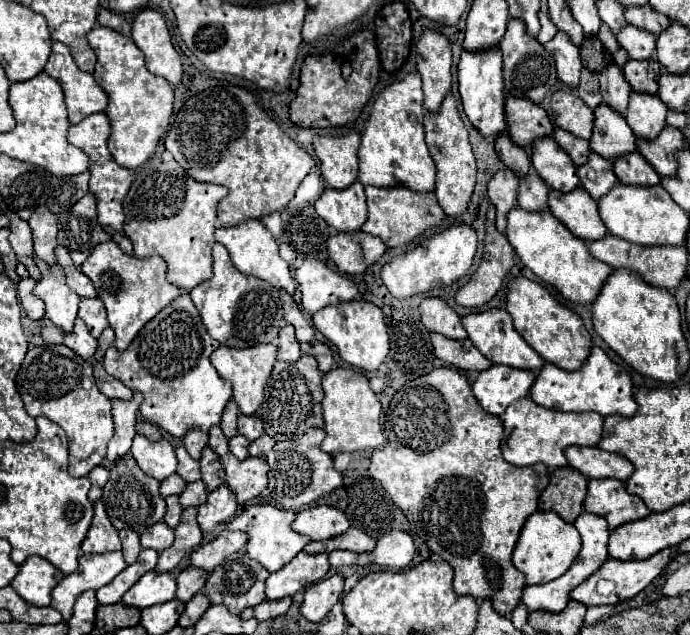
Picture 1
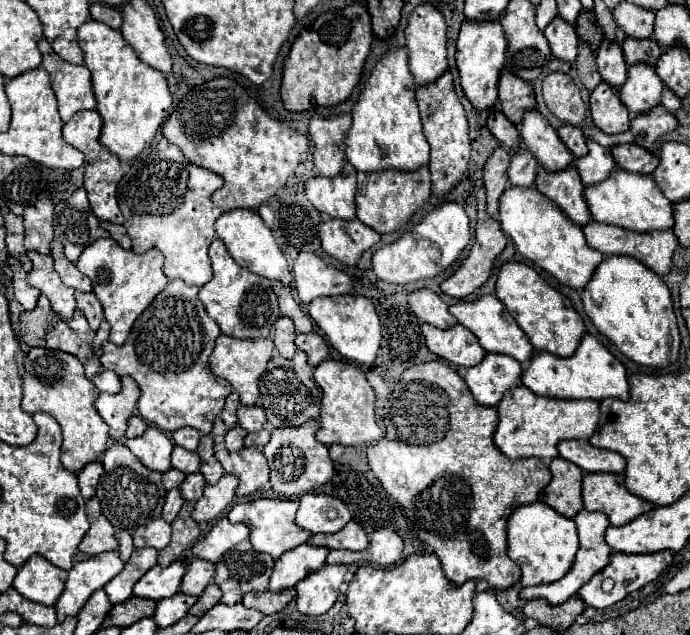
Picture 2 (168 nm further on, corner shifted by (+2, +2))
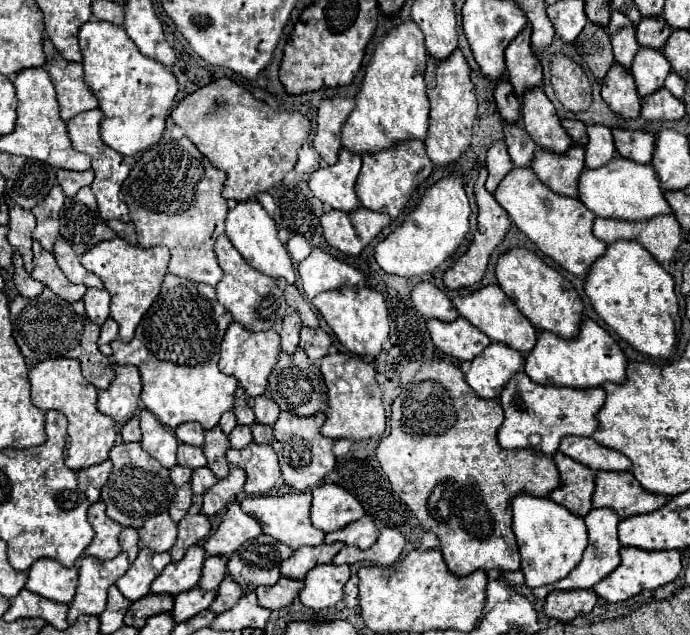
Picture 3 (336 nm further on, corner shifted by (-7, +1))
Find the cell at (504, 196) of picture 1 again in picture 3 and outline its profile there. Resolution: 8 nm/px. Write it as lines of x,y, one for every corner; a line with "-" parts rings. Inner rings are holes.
496,140
486,154
486,166
488,166
488,180
486,180
486,190
490,194
494,194
496,186
500,184
500,180
514,168
512,160
508,156
506,144
504,140

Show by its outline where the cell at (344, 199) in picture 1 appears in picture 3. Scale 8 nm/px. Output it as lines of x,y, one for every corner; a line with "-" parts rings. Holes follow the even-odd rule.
342,146
336,164
318,168
310,176
310,190
318,200
336,210
356,210
358,198
354,192
354,184
360,174
360,164
360,154
352,154

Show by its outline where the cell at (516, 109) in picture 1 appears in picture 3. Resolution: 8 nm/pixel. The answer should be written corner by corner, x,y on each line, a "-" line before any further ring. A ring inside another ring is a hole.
528,26
510,42
506,50
506,70
514,92
522,96
528,88
542,86
542,66
536,54
532,54
532,44
528,42

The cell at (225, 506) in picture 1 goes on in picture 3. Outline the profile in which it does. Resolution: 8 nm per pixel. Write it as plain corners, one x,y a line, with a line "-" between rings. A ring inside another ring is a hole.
232,468
230,474
222,480
218,480
206,494
204,494
204,506
202,512
206,516
214,516
218,514
226,504
230,504
234,500
236,494
242,492
246,484
246,474
242,468

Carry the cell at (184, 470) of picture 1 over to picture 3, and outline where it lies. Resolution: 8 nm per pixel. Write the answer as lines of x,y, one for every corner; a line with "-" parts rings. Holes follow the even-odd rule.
180,444
178,446
178,464
188,466
188,468
200,468
200,466
206,466
206,456
200,446
196,448
196,446
188,446
188,444

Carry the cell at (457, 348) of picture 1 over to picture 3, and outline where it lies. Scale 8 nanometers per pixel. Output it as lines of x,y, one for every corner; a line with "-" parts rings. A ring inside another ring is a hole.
464,318
454,322
428,320
428,332
438,350
458,360
472,360
490,344
490,338

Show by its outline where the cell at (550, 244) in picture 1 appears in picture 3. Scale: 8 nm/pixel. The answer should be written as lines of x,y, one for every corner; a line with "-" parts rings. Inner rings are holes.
512,168
504,176
500,186
496,188
494,198
508,212
510,220
546,256
550,256
554,262
558,262
564,270
568,270
572,274
584,276
588,272
588,268
592,266
592,262
596,258
600,258
604,254
604,250
606,250
606,244
600,242
592,234
592,222
594,222
596,216
578,198
560,196
560,194
552,192
548,186
544,186
536,178
536,174
530,168
528,170

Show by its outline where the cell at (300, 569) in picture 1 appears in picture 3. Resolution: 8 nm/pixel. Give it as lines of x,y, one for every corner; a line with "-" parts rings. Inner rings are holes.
344,542
298,548
288,560
284,560
280,564
282,576
294,578
294,580
304,580
304,576
310,568
314,568
318,564
330,564
332,558
342,550
342,546
344,546

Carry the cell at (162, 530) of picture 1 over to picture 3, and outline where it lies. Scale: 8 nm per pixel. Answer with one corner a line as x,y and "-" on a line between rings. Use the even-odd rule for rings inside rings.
156,514
144,522
144,526
138,530
140,536
140,548
150,548
154,552
168,552
178,536
176,524
172,522
170,514

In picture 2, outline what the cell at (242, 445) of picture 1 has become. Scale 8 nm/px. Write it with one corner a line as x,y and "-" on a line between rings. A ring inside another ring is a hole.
233,427
233,429
229,429
227,431
227,435
225,435
225,447
229,449
229,451
239,451
239,449
243,449
243,439
245,439
245,435
247,435
247,431
243,429
243,427

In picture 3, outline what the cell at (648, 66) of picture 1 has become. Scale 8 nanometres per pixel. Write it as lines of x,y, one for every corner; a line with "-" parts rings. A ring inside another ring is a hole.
642,18
640,24
636,26
636,38
640,46
648,46
648,48
664,48
668,36
672,30
668,30
668,24
664,22
664,18

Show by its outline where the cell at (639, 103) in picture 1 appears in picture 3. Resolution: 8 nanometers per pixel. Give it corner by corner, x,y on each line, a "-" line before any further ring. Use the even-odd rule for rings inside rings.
640,46
630,70
636,80
638,94
648,96
664,86
664,78
672,66
662,50
644,50
644,46

